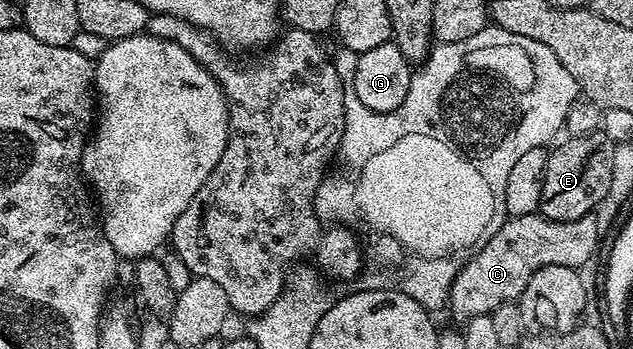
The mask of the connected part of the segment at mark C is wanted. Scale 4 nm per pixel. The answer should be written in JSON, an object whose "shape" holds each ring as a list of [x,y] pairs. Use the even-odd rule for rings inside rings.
{"shape":[[[600,207],[574,221],[550,221],[539,213],[505,218],[502,229],[456,272],[456,279],[448,290],[447,310],[452,310],[453,317],[461,321],[491,315],[498,305],[519,300],[538,269],[546,265],[583,268],[583,263],[590,262],[592,254],[599,249],[604,234],[613,230],[612,220],[613,213]]]}

